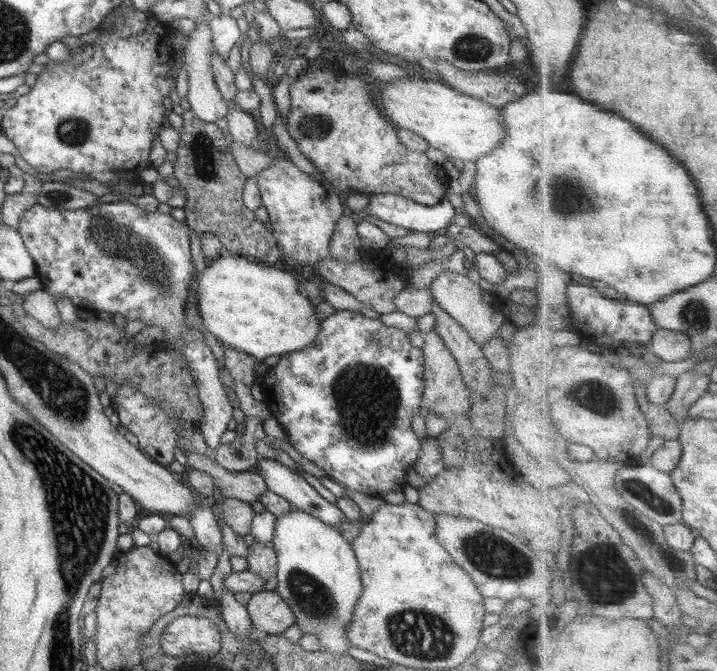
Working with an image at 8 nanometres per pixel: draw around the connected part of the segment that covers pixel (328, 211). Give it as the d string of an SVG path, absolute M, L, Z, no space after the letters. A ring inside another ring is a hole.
M272 158L272 166L262 170L256 175L256 179L258 179L262 205L268 209L269 221L272 230L274 230L273 235L278 241L281 252L288 254L294 262L298 262L310 273L314 264L330 259L330 242L338 219L344 214L344 204L342 204L344 197L333 188L312 179L308 173L300 170L290 159Z

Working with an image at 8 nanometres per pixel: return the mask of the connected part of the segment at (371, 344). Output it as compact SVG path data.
M335 311L332 316L320 322L320 332L316 336L314 343L306 346L300 352L286 352L279 356L278 363L265 370L266 375L260 382L263 394L262 401L266 403L271 412L271 416L281 424L287 440L294 446L296 452L300 452L310 462L314 462L318 468L326 470L326 474L337 483L348 486L350 490L364 492L370 496L384 497L390 490L402 491L407 486L406 472L416 464L418 454L422 450L422 441L411 427L412 418L419 414L418 408L423 406L422 392L424 392L424 358L420 348L412 346L408 335L404 330L388 326L380 319L368 318L362 313Z

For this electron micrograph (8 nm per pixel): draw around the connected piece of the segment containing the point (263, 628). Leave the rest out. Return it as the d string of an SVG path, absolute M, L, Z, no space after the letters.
M258 591L246 604L252 624L261 634L283 634L296 622L290 606L277 593Z

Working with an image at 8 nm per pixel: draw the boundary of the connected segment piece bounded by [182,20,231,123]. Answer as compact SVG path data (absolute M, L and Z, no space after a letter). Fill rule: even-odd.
M209 20L196 22L195 30L190 32L190 40L186 42L182 66L188 75L188 95L186 100L190 104L190 112L206 123L216 123L229 114L231 104L225 102L224 96L218 90L211 70L212 53L214 53L212 42L212 30Z

